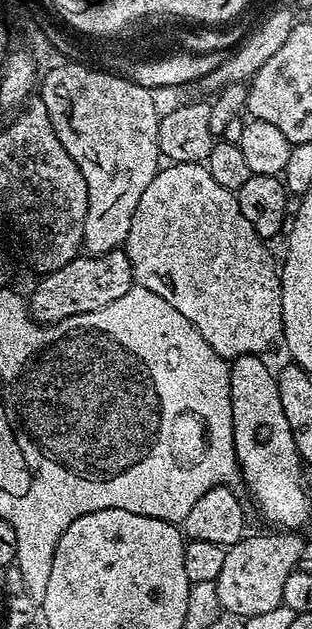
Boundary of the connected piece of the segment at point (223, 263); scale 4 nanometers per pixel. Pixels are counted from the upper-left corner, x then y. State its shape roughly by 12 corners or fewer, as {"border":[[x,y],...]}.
{"border":[[201,163],[152,177],[134,282],[217,358],[283,342],[282,276]]}

